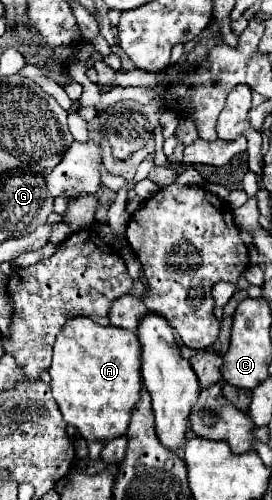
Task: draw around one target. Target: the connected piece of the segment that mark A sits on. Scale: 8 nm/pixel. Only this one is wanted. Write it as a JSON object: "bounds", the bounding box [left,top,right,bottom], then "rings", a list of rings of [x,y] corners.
{"bounds":[48,317,140,443],"rings":[[[74,317],[64,323],[60,329],[56,343],[54,343],[54,355],[52,365],[48,369],[52,381],[52,395],[58,403],[58,409],[64,417],[64,421],[78,429],[78,433],[88,441],[102,441],[106,443],[110,437],[124,435],[130,423],[130,411],[140,399],[140,341],[134,333],[122,331],[114,325],[102,327],[86,317]]]}

